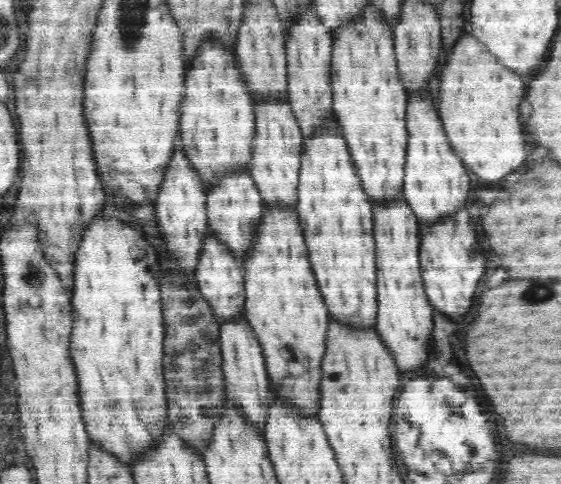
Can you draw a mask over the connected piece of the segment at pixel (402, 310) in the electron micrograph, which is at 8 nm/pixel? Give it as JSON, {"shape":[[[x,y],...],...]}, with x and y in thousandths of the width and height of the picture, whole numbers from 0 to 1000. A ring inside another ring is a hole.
{"shape":[[[720,405],[692,426],[665,426],[672,533],[672,663],[667,678],[711,769],[763,748],[774,634],[765,626],[750,568],[750,481]]]}

